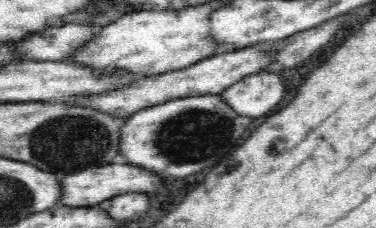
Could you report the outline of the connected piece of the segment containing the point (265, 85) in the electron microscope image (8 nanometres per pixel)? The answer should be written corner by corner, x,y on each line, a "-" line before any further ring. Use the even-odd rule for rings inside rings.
261,71
240,79
220,95
238,115
260,118
286,96
286,84
280,74

